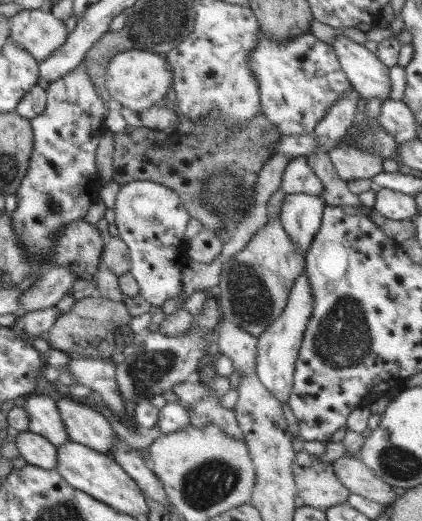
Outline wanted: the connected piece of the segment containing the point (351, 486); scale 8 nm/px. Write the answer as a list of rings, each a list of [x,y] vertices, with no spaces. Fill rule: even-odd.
[[[344,454],[333,462],[330,461],[335,475],[343,483],[350,493],[356,493],[361,497],[392,505],[400,493],[395,493],[392,487],[374,474],[359,458]]]

